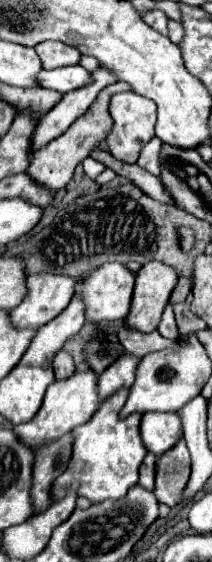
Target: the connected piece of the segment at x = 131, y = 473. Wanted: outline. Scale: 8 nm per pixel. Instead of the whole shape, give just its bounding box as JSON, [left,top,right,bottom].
[52,390,146,504]

